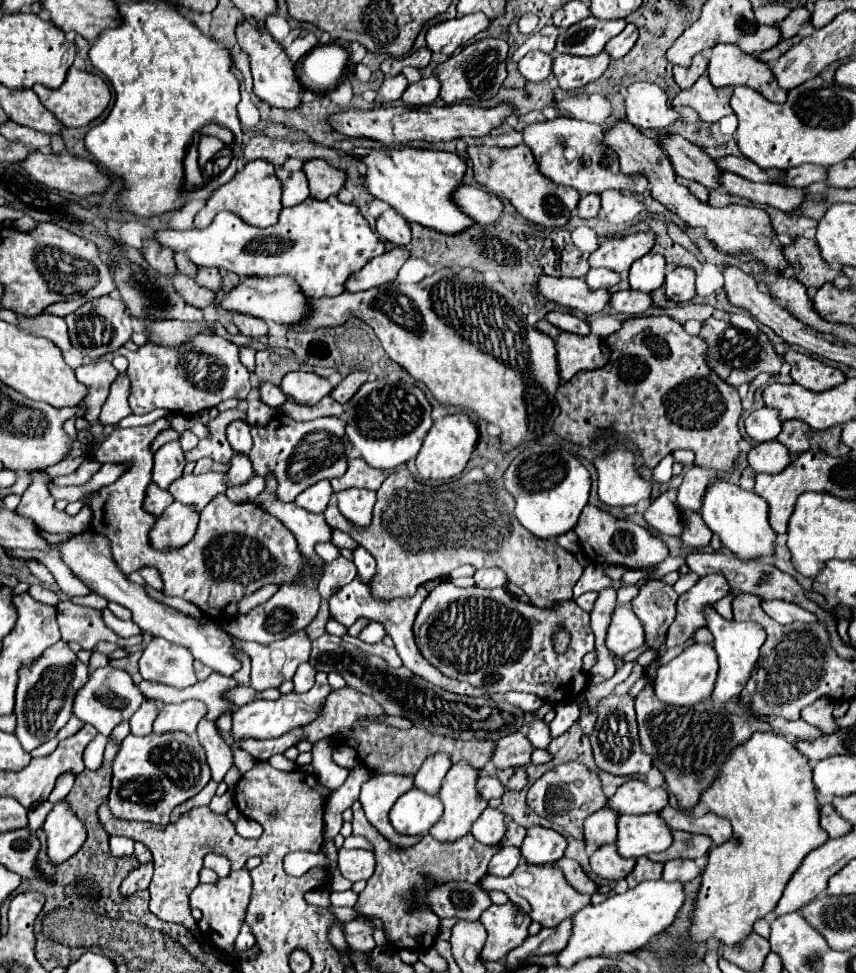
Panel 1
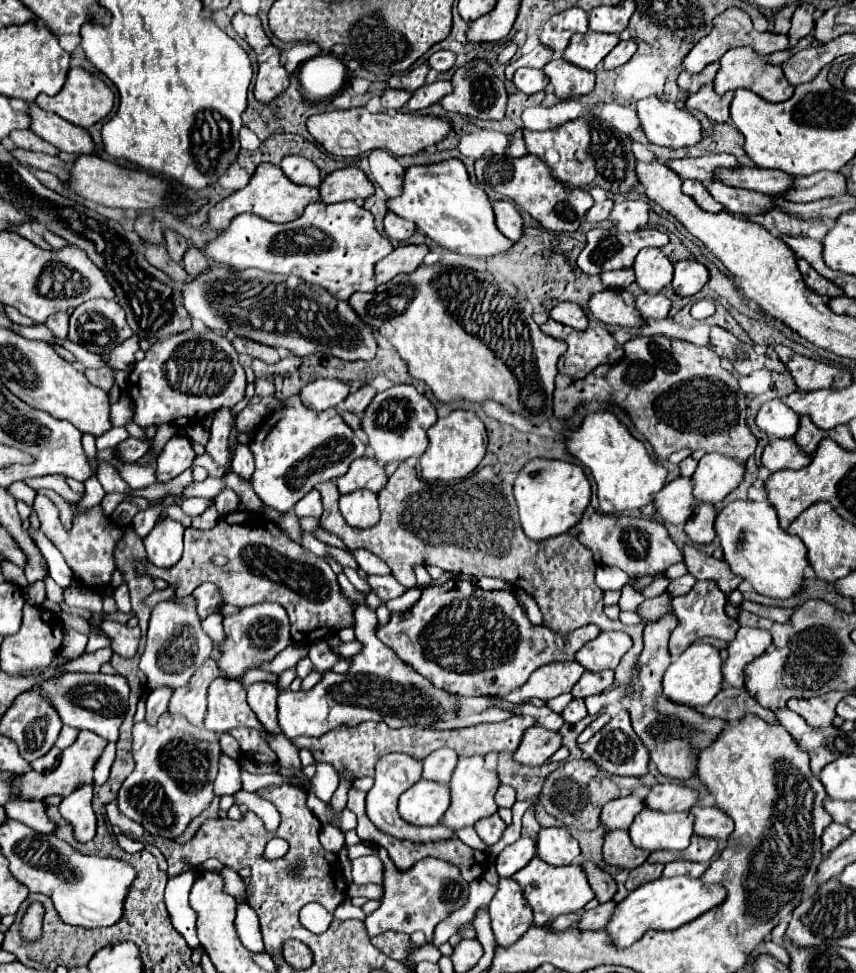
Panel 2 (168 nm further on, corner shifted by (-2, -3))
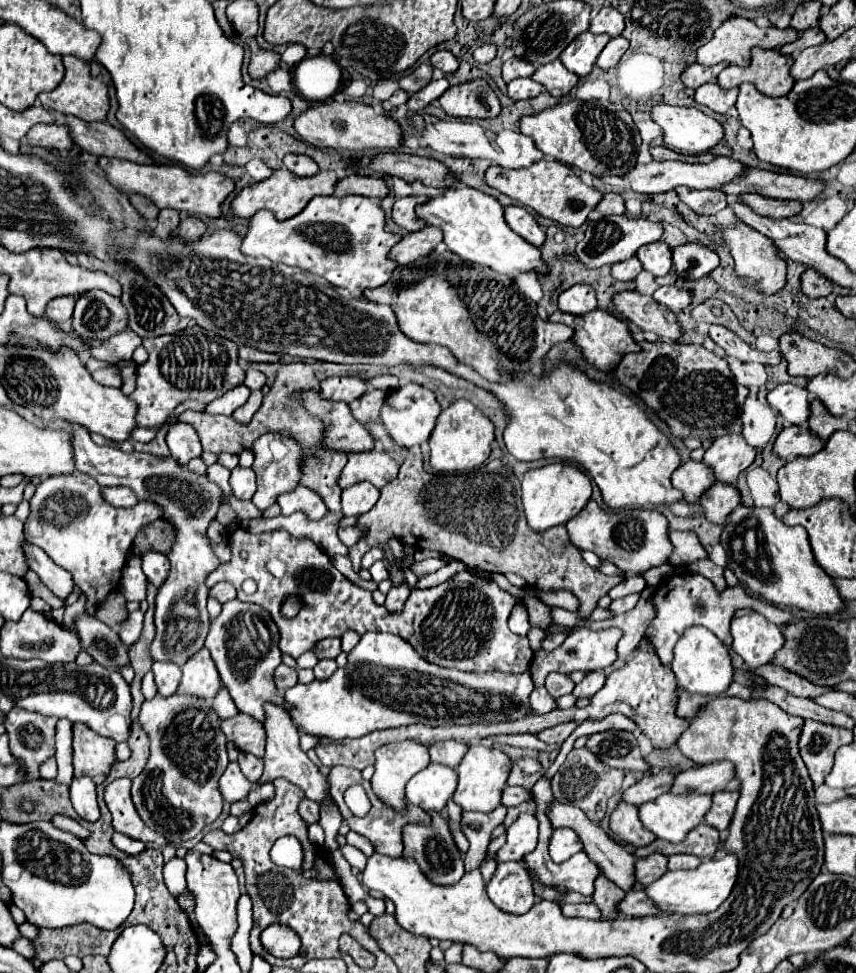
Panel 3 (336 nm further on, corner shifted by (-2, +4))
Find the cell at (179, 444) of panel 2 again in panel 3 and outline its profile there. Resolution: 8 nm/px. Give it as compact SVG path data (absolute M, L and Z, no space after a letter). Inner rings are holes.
M177 422L169 428L167 446L171 450L171 456L179 464L187 464L189 460L201 456L201 452L203 452L195 428L191 424L185 424L185 422Z

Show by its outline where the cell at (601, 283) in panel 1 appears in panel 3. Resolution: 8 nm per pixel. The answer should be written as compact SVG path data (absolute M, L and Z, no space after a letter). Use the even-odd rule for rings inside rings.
M637 256L629 258L629 260L623 260L623 262L617 262L611 266L611 276L615 280L635 280L635 276L643 270L641 262Z

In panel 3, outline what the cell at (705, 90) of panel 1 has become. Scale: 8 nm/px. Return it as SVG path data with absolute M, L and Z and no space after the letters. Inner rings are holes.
M703 84L695 90L695 102L711 108L717 114L725 114L729 108L735 106L737 94L737 88L723 90L719 88L719 84Z

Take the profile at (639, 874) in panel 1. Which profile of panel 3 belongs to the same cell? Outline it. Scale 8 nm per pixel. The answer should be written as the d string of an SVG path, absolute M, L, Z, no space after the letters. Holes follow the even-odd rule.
M651 854L635 862L635 880L643 886L655 882L665 872L667 872L667 856L663 854Z

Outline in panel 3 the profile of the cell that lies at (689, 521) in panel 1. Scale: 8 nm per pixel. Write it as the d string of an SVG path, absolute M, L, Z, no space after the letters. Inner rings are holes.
M715 482L707 492L703 492L699 506L703 508L703 516L713 524L723 524L725 518L733 512L735 506L739 506L741 496L735 490L735 486L727 486L721 482Z

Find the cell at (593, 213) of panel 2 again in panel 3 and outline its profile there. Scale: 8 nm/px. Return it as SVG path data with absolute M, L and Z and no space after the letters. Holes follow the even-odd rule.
M605 194L595 210L601 214L623 214L625 212L623 198L619 194Z

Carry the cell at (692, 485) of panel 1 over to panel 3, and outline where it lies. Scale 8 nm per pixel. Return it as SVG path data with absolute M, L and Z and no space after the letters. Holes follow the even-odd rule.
M729 434L721 436L705 450L703 462L713 470L717 482L735 484L737 476L753 464L755 456L755 448L751 448L743 436Z

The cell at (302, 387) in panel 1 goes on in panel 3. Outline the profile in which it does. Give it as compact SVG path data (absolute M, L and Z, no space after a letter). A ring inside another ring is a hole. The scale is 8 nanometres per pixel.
M333 376L321 380L321 398L353 402L365 392L365 382L355 376Z

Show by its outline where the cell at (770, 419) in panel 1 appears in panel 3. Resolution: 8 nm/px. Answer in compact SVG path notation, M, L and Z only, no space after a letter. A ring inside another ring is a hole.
M781 384L775 386L767 394L767 402L771 408L775 408L785 424L801 426L805 424L809 416L809 402L807 402L807 392L805 388L799 388L795 384Z

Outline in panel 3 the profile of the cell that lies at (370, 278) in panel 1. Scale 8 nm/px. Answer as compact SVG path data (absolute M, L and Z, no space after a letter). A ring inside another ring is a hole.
M425 226L419 232L411 232L411 234L403 236L401 242L397 246L393 246L389 256L399 266L405 266L405 264L411 264L417 258L429 256L441 240L443 240L443 232L439 228Z

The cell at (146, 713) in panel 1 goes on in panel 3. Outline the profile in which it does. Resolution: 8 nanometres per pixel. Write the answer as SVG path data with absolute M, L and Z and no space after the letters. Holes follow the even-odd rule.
M155 662L153 664L157 694L161 696L173 696L177 692L179 680L181 680L181 668L173 662Z

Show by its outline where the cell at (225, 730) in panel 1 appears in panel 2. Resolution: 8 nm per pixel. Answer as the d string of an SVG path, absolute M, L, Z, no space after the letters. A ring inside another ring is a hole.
M223 733L219 737L219 744L221 751L231 757L238 760L241 755L241 750L238 742L228 733Z

